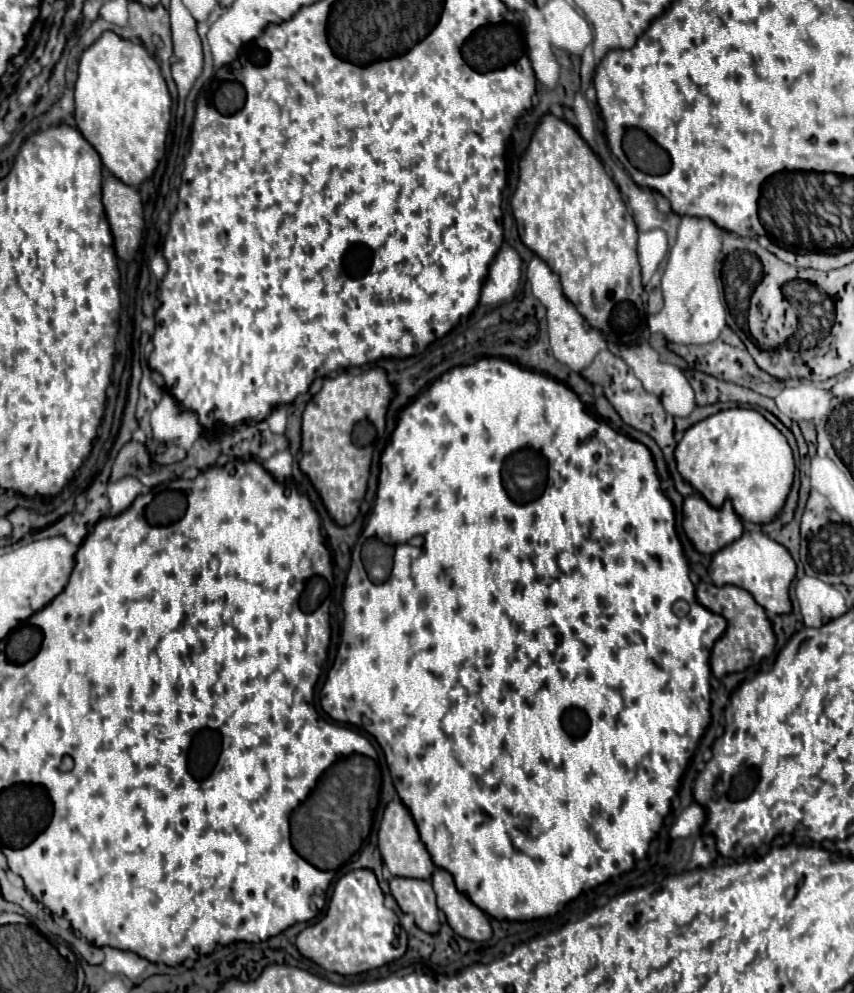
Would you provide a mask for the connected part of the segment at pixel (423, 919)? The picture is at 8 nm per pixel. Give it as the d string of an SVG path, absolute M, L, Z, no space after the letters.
M392 878L390 880L392 896L396 898L400 910L410 914L416 926L428 934L436 934L440 930L436 894L428 880L416 878Z

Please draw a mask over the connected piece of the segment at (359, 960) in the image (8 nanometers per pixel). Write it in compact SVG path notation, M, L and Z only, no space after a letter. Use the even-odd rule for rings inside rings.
M354 870L344 874L334 886L326 916L298 934L298 952L324 970L344 976L374 970L402 957L408 947L407 935L396 935L394 928L400 920L386 908L384 901L385 895L372 870ZM397 940L399 943L395 944Z

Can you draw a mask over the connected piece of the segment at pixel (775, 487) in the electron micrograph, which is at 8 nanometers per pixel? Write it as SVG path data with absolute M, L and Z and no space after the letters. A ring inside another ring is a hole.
M750 408L722 410L688 428L684 432L682 442L676 446L676 462L682 478L696 492L700 492L710 506L722 508L724 502L730 500L734 512L742 520L752 524L768 524L782 512L784 502L790 494L790 488L794 482L794 470L796 470L792 448L786 436L774 424L770 424L760 412Z

